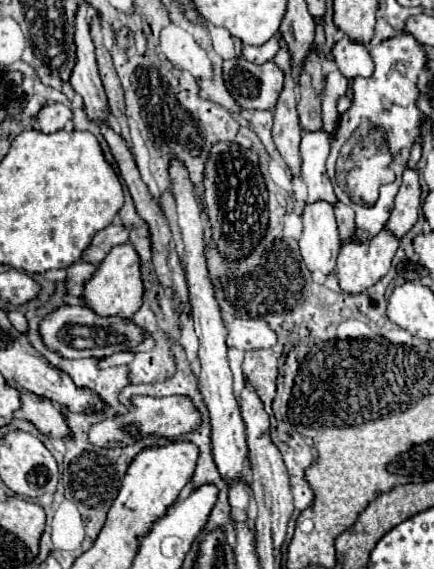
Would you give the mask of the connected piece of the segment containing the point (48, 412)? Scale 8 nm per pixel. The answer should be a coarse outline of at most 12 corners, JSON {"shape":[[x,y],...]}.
{"shape":[[21,390],[21,414],[49,438],[71,438],[63,412]]}

